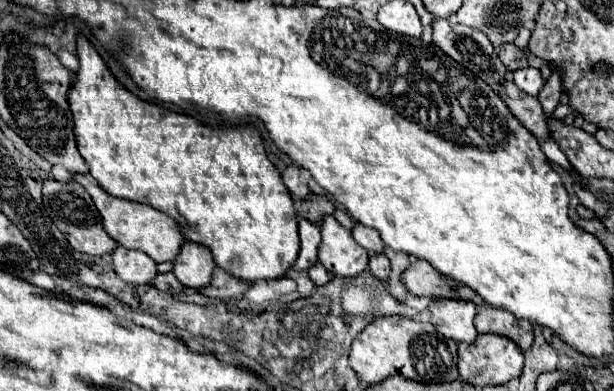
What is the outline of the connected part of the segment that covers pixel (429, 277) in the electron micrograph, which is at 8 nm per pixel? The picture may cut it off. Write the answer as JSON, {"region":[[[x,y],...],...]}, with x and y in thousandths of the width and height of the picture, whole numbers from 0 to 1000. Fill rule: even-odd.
{"region":[[[682,665],[676,670],[666,696],[660,696],[660,731],[673,742],[679,757],[702,757],[702,762],[764,762],[777,783],[790,783],[790,772],[780,762],[777,747],[770,747],[764,731],[721,706],[715,691],[708,691],[699,670]]]}

